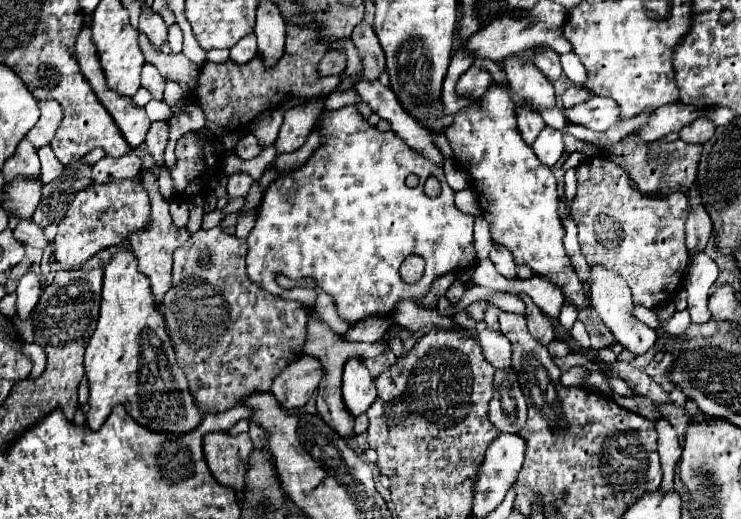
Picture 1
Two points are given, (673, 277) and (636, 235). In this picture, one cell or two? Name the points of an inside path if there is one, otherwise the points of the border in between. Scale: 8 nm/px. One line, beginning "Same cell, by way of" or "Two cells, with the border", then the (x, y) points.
Same cell, by way of (672, 279), (656, 267), (644, 250)

